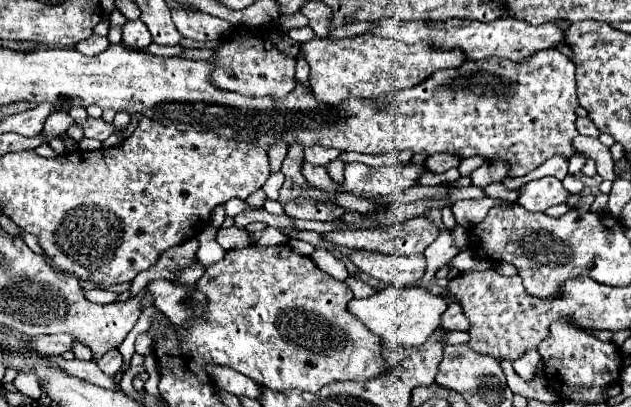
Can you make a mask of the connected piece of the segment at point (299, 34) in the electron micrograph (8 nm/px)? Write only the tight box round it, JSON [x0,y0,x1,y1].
[288,26,316,44]

